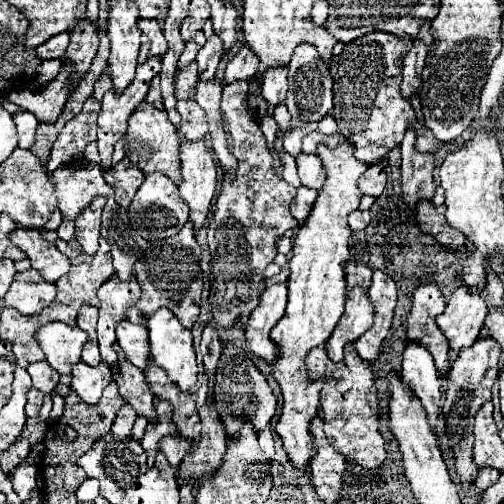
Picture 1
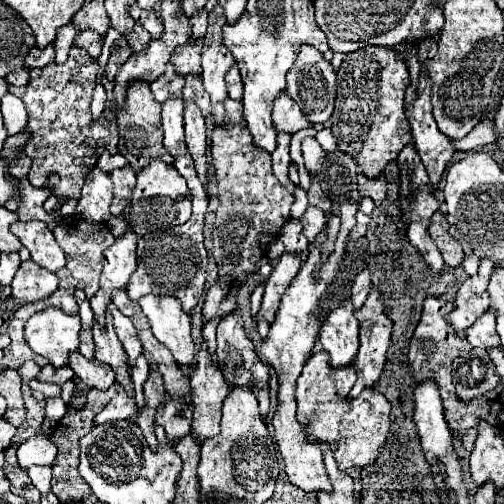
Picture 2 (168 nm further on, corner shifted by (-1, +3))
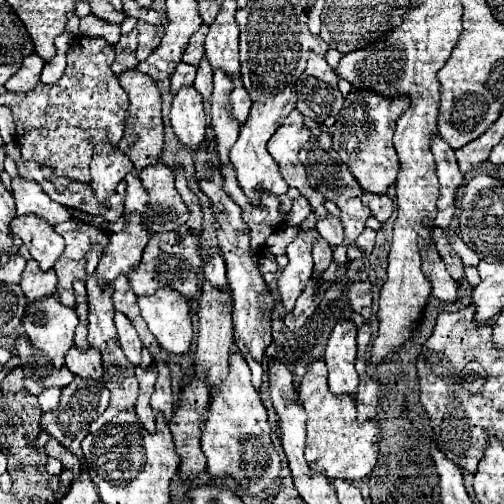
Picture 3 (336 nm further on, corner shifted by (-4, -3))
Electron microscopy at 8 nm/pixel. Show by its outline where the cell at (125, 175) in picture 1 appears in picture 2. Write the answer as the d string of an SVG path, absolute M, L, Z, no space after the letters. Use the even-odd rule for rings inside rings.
M121 168L121 170L113 170L111 172L111 180L115 184L115 198L111 202L111 214L119 216L121 210L125 208L125 204L131 198L133 186L135 186L135 170L133 168Z

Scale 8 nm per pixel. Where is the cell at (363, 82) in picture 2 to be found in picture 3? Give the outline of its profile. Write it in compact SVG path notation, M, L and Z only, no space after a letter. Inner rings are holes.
M352 88L350 94L344 98L344 108L338 112L336 124L332 126L332 146L336 148L336 152L340 154L344 164L352 170L358 184L368 192L386 194L388 186L396 182L396 174L398 174L400 164L398 164L398 156L396 156L396 150L394 150L392 136L394 136L394 128L396 128L396 118L408 106L410 106L408 96L398 96L396 100L392 100L392 96L380 96L378 92L372 92L368 88Z

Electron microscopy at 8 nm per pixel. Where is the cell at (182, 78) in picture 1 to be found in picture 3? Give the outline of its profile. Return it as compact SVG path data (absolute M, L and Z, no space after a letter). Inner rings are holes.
M200 26L200 30L190 38L188 48L186 48L184 56L182 56L182 62L192 64L192 66L200 64L200 60L204 58L204 38L206 38L206 32L208 32L208 26Z

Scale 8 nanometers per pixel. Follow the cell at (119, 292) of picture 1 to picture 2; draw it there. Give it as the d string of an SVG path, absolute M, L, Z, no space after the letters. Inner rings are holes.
M129 228L103 254L103 270L101 270L101 278L99 278L99 290L91 298L91 308L93 308L95 320L101 326L105 326L105 308L111 302L111 292L125 288L129 282L129 276L137 268L135 250L137 250L137 234Z

